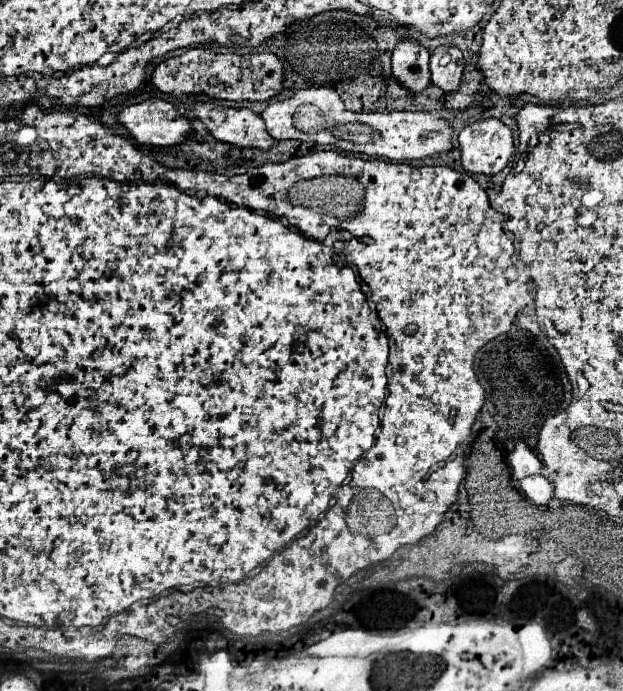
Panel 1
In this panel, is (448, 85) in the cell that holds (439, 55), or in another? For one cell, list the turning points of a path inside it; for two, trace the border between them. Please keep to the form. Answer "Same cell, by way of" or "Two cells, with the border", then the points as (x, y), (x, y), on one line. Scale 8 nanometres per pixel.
Same cell, by way of (433, 64)

